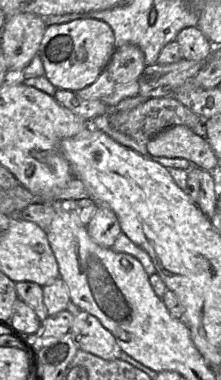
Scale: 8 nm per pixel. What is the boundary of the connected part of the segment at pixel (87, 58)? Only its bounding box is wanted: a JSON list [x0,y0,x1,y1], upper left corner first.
[39,18,115,90]

